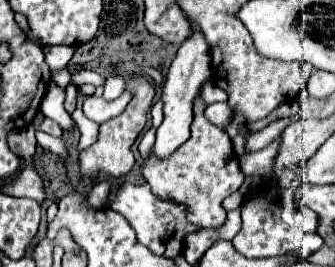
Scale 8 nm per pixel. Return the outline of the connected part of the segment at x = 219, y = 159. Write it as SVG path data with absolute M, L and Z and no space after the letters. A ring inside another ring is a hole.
M199 95L195 99L195 119L191 125L191 137L183 143L171 157L155 159L153 155L143 163L143 177L147 179L151 191L159 199L167 199L173 203L183 203L187 207L187 221L195 223L199 229L217 229L225 223L227 211L223 209L223 199L235 193L243 183L243 171L239 169L237 155L229 141L229 135L211 125L203 117L205 105Z

